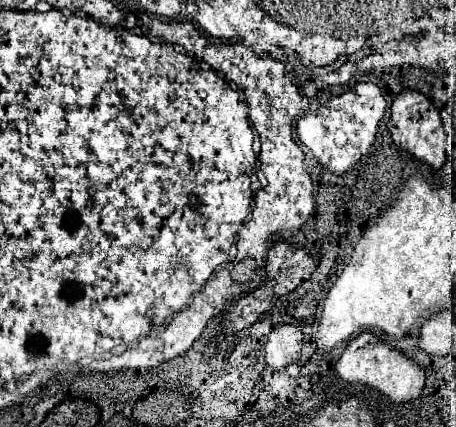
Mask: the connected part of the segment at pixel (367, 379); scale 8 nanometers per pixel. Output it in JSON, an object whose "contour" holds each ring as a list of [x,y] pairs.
{"contour":[[[362,332],[346,346],[346,350],[342,352],[342,356],[336,364],[336,372],[340,374],[340,378],[344,382],[364,384],[364,386],[380,392],[392,404],[414,402],[422,396],[422,390],[424,390],[424,374],[422,374],[420,366],[416,366],[412,360],[408,360],[396,348],[384,344],[374,332]]]}

